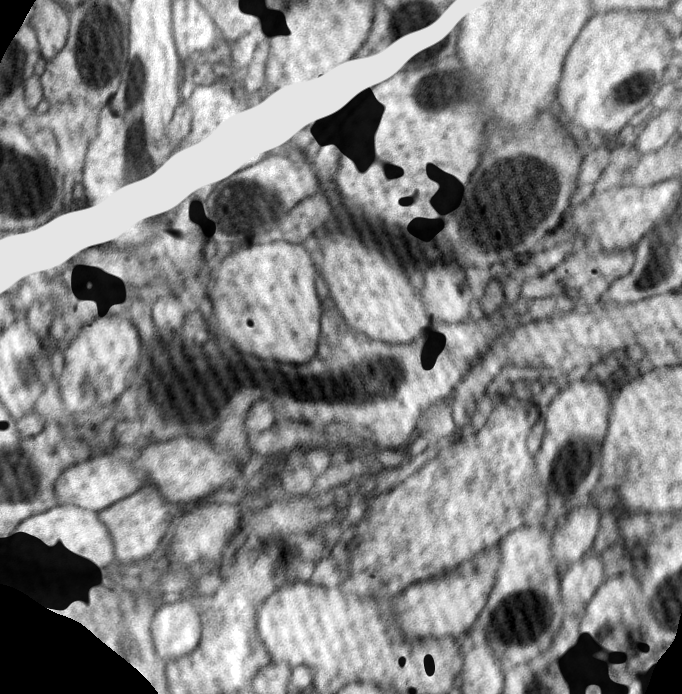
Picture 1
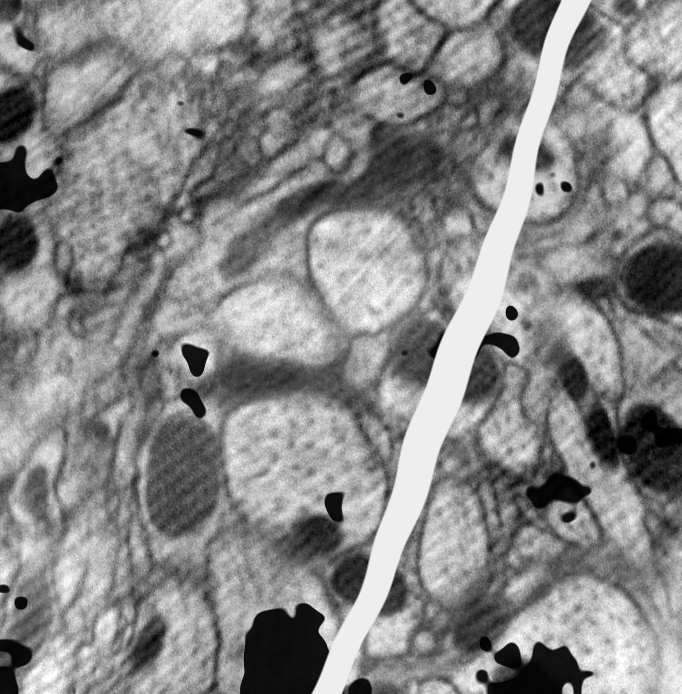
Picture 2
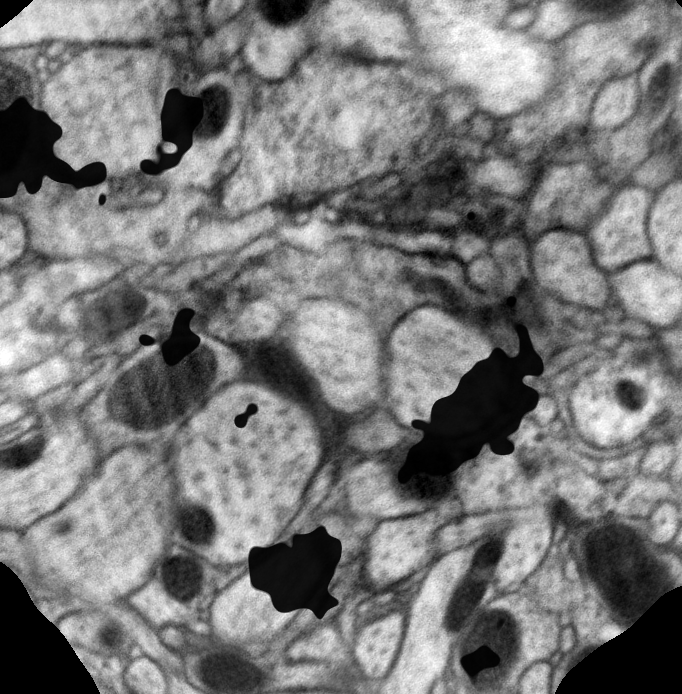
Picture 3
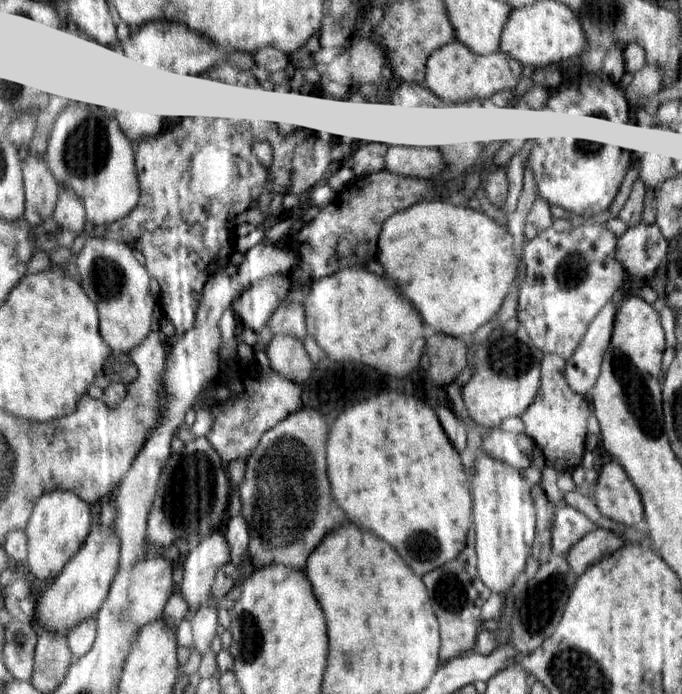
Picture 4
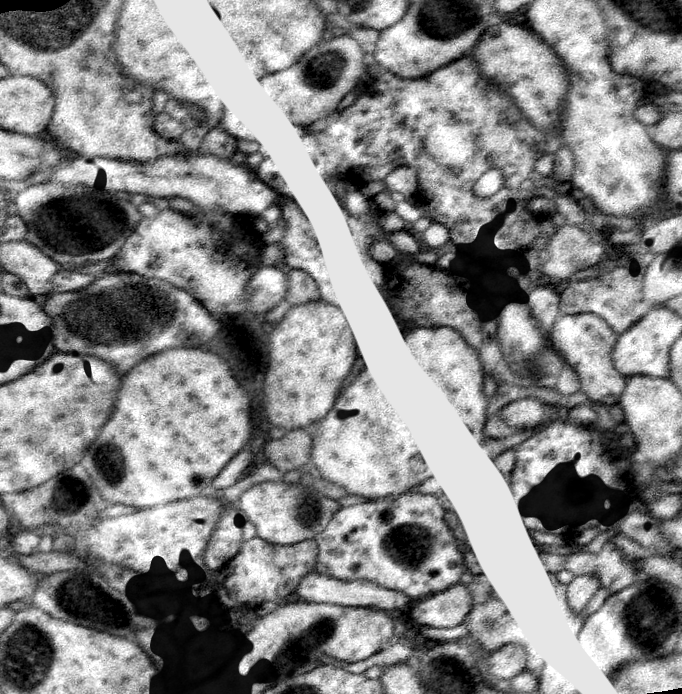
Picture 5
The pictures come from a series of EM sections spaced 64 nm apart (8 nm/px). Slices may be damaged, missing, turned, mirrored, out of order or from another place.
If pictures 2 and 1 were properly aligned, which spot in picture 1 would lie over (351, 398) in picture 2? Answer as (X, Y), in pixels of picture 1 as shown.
(327, 197)

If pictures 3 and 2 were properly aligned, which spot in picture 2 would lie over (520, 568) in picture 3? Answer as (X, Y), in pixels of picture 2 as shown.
(608, 364)

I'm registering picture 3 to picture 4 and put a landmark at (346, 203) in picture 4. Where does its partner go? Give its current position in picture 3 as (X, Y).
(413, 263)

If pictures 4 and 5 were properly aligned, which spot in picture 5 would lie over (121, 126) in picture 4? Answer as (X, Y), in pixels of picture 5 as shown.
(473, 38)

